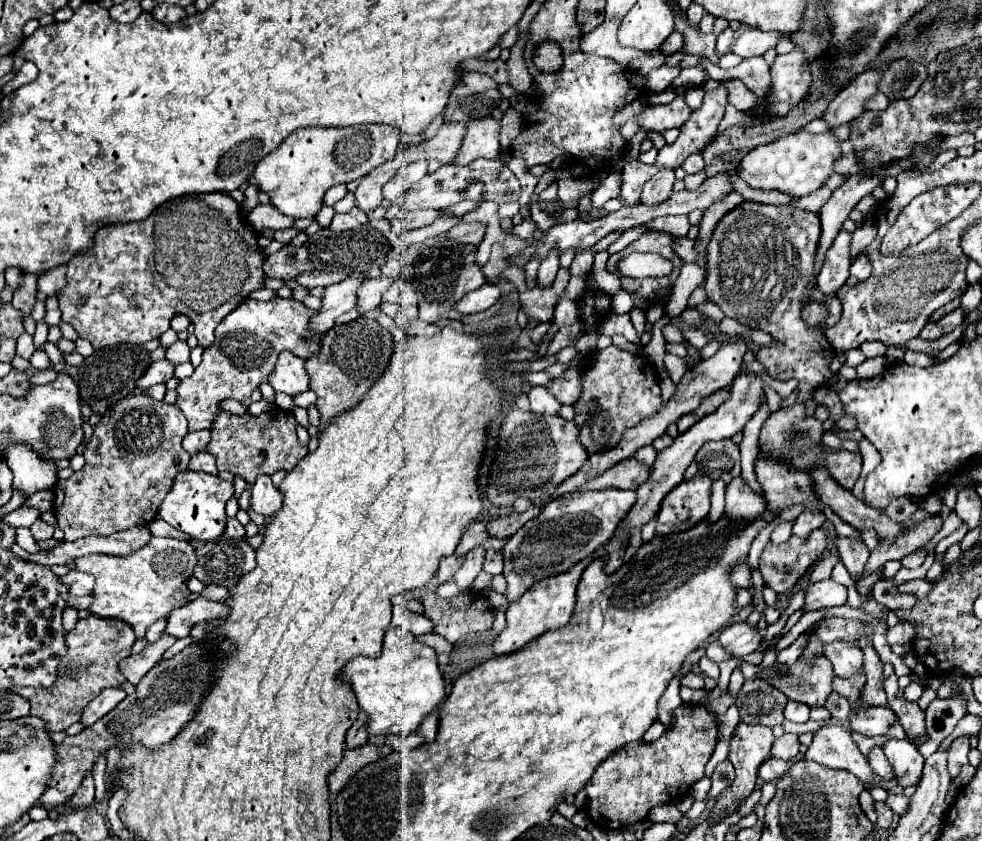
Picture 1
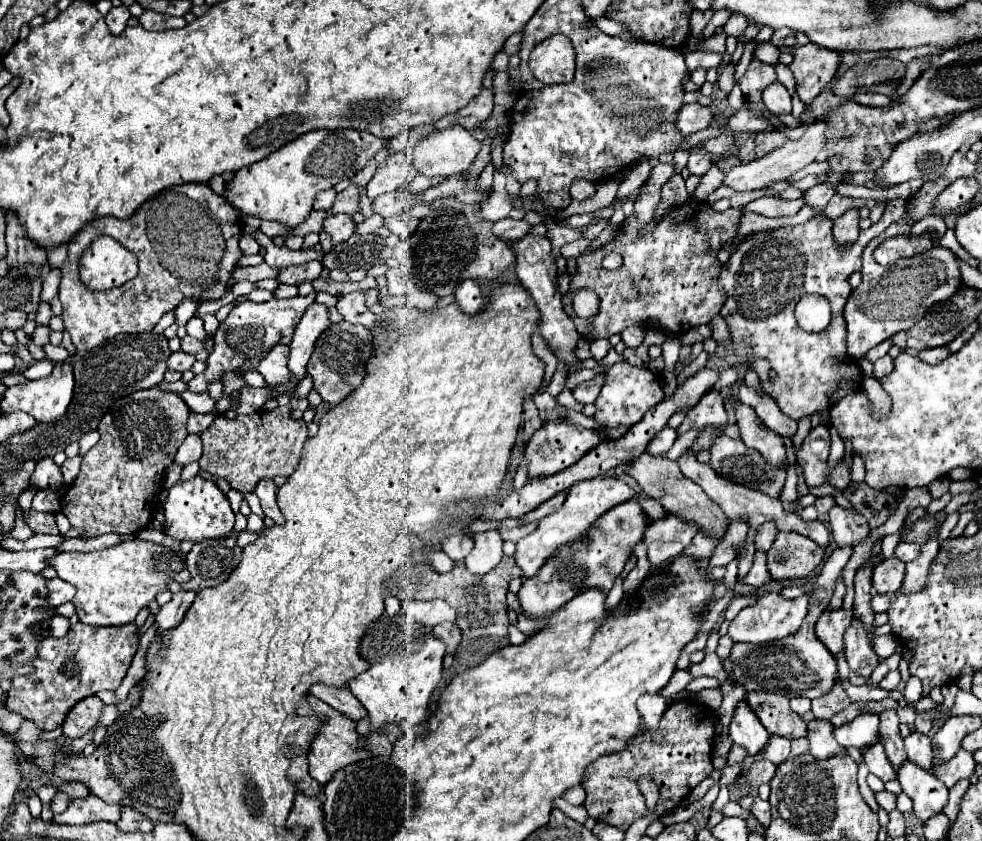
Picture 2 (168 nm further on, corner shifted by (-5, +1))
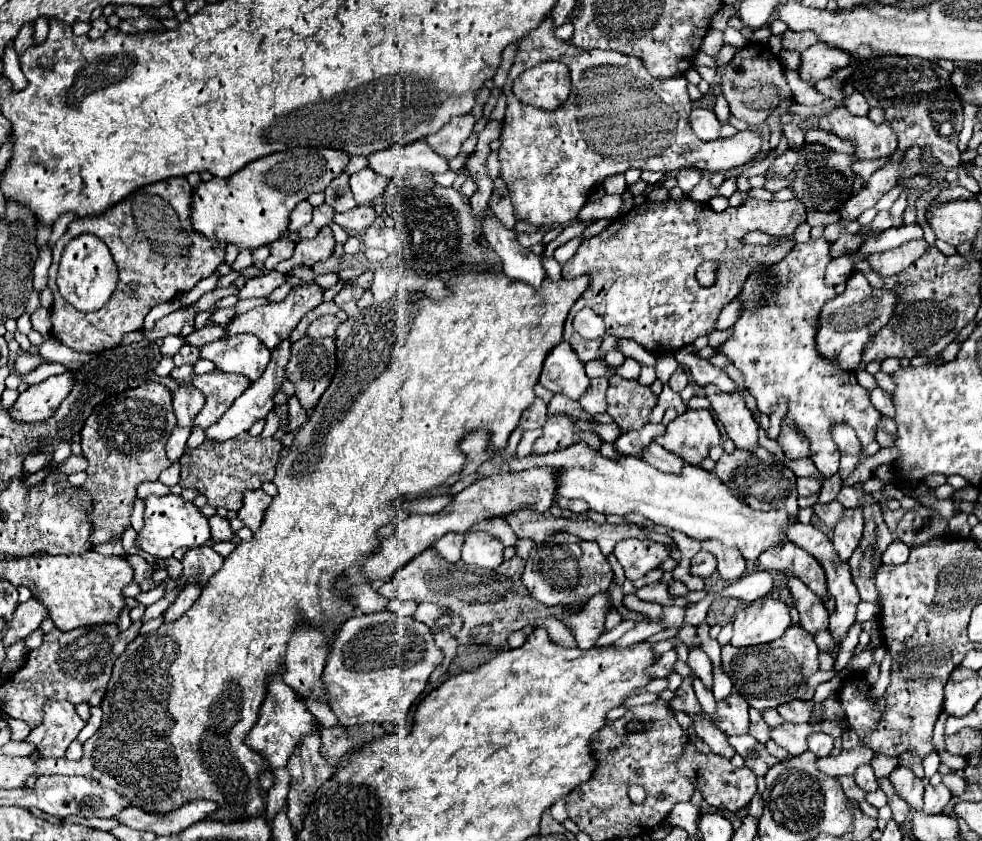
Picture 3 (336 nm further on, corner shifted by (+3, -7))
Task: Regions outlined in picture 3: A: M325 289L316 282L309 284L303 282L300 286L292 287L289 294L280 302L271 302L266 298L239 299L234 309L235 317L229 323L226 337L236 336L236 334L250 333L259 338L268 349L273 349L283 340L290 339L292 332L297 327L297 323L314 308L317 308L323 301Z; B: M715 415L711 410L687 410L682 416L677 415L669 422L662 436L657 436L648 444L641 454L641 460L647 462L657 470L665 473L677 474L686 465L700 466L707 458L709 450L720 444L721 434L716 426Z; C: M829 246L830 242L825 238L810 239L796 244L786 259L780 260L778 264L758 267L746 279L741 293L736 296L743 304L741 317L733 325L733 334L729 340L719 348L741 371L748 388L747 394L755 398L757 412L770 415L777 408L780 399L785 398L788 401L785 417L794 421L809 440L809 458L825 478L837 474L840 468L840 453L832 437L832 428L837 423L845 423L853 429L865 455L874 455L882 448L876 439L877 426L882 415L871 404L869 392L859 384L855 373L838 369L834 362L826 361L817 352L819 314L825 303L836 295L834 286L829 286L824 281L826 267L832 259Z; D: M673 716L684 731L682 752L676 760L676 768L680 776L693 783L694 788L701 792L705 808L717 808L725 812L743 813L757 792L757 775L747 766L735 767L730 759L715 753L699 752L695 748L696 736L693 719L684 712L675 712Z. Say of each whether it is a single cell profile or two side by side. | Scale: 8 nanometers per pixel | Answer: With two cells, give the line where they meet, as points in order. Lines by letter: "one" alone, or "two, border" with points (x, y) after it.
A: two, border (269, 301), (257, 307), (252, 307), (235, 317)
B: two, border (653, 441), (678, 455), (686, 464)
C: one
D: one

